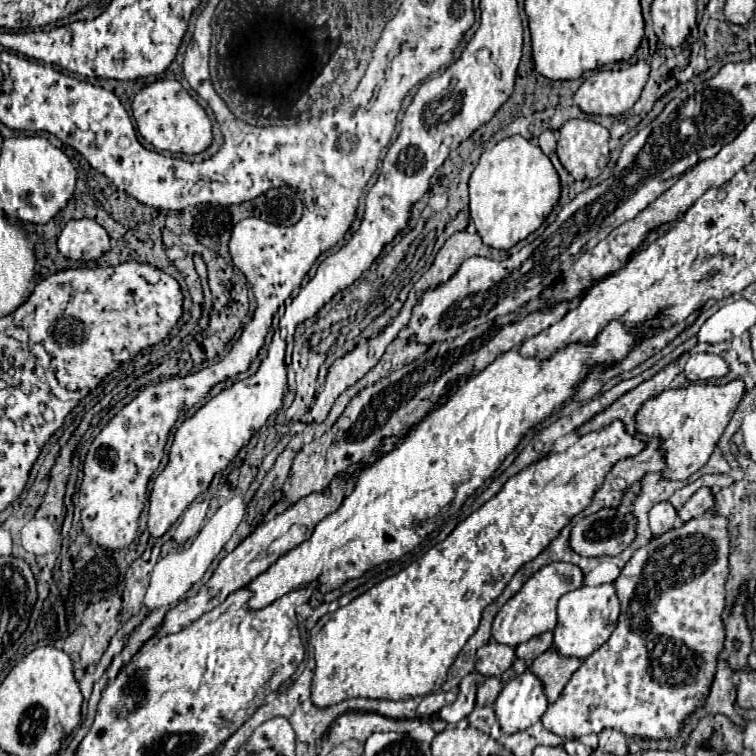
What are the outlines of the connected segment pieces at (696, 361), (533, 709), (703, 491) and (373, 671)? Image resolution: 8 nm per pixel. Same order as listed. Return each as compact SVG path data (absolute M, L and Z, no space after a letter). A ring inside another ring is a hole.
M695 354L687 360L685 366L685 376L691 382L723 378L727 372L729 372L729 364L717 354Z
M525 670L507 682L495 700L495 716L505 734L515 734L541 720L547 710L541 680Z
M703 486L703 488L699 488L699 490L683 504L683 508L681 508L677 514L679 514L679 518L681 518L683 522L687 522L687 520L691 520L691 518L703 516L707 510L713 508L713 504L715 504L715 496L713 496L711 488Z
M613 420L609 426L583 434L565 452L549 454L519 474L509 478L505 486L471 516L457 524L457 528L439 544L435 544L417 562L389 576L351 600L347 606L337 608L323 616L329 620L315 636L311 646L315 648L315 676L311 686L311 700L315 706L327 708L347 698L387 698L405 700L431 694L439 688L439 682L447 678L447 670L453 664L459 650L475 634L481 612L487 604L495 602L505 590L513 574L529 560L539 556L551 540L571 522L575 514L587 508L601 488L607 472L619 460L637 456L645 448L645 442L627 434L621 420Z

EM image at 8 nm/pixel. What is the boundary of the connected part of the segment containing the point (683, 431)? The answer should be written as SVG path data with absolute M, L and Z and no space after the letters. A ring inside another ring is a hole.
M733 380L729 384L691 384L679 390L667 390L651 400L647 400L637 412L637 430L647 436L659 436L663 440L667 468L663 476L669 480L687 480L697 472L711 456L721 438L725 426L729 424L737 404L741 402L745 384Z

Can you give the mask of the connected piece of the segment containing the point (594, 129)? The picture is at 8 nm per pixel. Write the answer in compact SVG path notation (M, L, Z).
M567 120L559 130L557 156L575 180L593 180L609 162L609 130L591 120Z

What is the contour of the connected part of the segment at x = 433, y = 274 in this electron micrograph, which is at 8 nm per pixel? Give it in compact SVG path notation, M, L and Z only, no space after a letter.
M467 230L455 232L439 250L433 266L413 286L415 292L427 292L429 288L435 288L435 286L447 282L459 270L463 260L467 260L471 256L489 256L495 260L503 260L503 258L507 258L507 252L485 246L477 232L473 232L473 234Z

